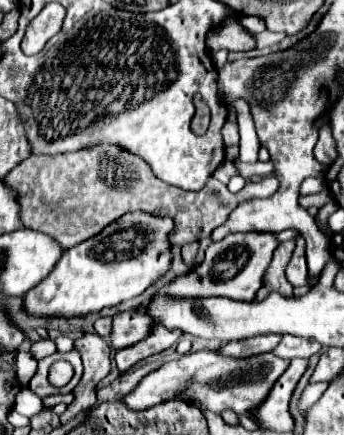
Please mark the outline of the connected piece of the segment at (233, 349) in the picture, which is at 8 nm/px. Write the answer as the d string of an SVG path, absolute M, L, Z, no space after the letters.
M270 334L270 336L262 336L262 338L248 338L242 342L230 342L222 348L218 348L216 352L222 356L230 356L230 358L250 358L250 356L272 352L274 346L280 342L280 338L282 336L278 336L278 334Z

